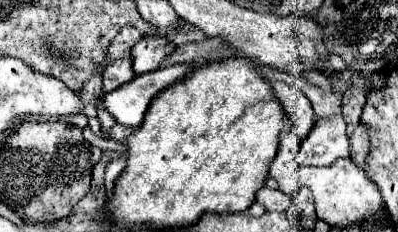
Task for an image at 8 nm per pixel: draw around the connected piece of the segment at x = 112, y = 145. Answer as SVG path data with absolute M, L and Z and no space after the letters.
M86 126L83 129L83 136L93 146L100 148L100 150L116 150L116 152L124 152L124 150L126 150L126 146L124 146L124 144L118 144L118 142L110 140L110 138L106 140L97 138L93 134L92 130L90 130L89 126Z

